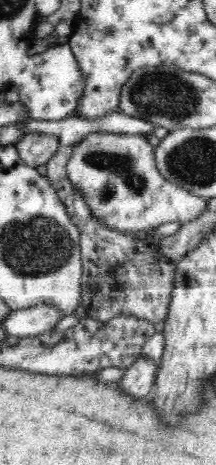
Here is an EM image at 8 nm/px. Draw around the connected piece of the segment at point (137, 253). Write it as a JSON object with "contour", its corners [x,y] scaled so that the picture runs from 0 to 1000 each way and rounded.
{"contour":[[[315,383],[250,398],[264,422],[306,445],[329,477],[366,492],[384,585],[375,649],[398,680],[505,690],[556,680],[639,682],[713,697],[759,690],[792,649],[815,578],[806,566],[722,548],[745,516],[708,516],[718,499],[556,503],[495,492],[417,456],[384,417]]]}

